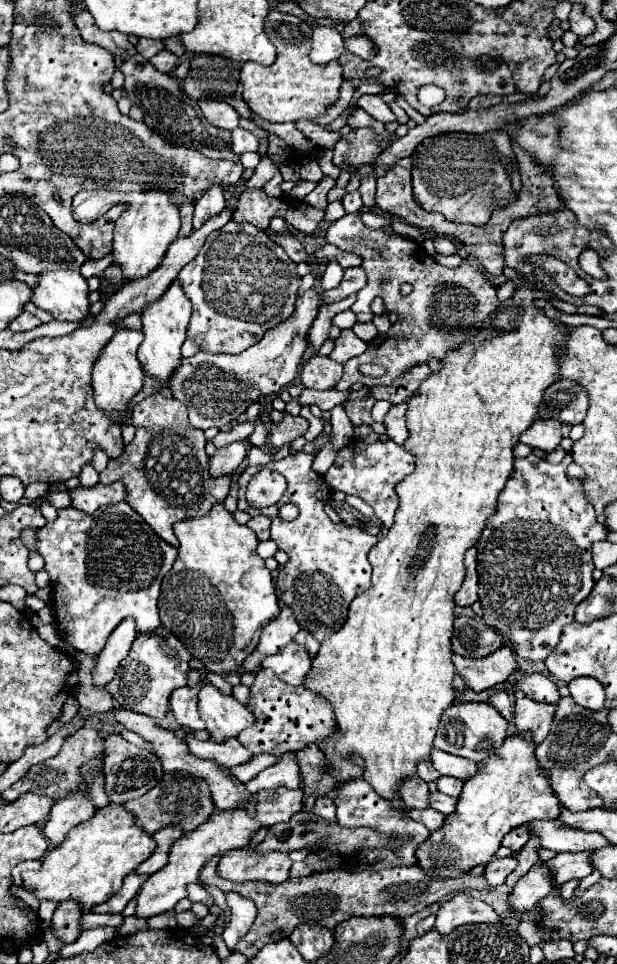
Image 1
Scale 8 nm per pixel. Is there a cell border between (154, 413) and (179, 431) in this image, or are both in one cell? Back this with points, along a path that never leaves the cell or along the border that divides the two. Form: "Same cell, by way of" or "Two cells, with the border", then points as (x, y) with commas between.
Same cell, by way of (165, 423)

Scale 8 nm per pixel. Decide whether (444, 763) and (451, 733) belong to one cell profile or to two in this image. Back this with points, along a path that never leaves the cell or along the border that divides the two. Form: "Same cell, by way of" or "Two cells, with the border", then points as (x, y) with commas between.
Two cells, with the border (434, 747), (455, 756), (462, 756), (477, 764)

